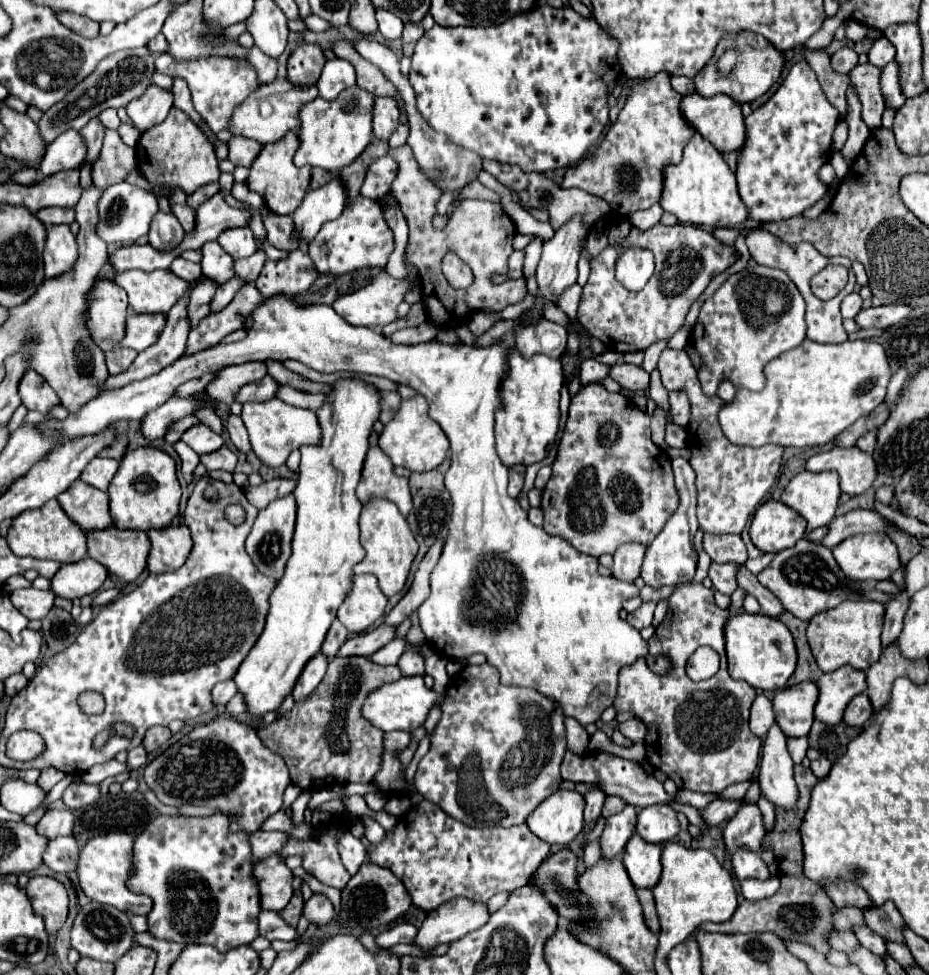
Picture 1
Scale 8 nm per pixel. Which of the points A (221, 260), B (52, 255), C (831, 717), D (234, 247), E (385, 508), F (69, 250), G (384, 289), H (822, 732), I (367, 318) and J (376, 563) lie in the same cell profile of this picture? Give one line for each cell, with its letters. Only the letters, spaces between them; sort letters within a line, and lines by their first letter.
A
B F
C
D
E J
G I
H

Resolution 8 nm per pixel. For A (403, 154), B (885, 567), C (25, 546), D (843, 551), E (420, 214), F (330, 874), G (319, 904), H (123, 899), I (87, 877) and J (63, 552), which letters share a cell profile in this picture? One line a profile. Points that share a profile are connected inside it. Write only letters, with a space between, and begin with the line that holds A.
A E
B D
C J
F
G
H I

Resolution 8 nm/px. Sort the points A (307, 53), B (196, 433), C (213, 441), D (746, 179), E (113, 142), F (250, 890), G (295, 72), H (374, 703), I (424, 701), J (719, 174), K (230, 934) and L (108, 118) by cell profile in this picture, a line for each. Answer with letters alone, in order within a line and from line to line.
A G
B C
D
E
F K
H I
J
L

